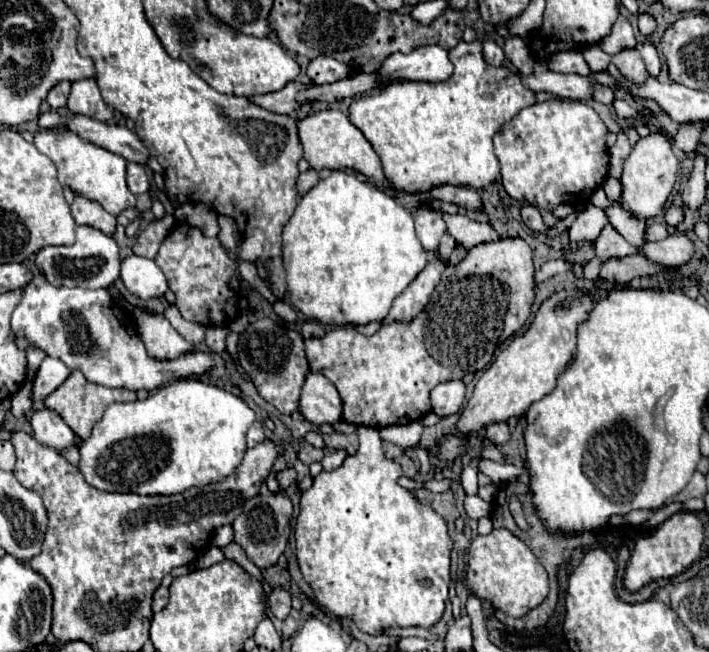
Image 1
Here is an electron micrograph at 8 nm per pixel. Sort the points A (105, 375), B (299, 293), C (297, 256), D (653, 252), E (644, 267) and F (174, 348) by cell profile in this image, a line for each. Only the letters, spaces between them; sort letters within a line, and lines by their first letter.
A
B C
D
E
F

